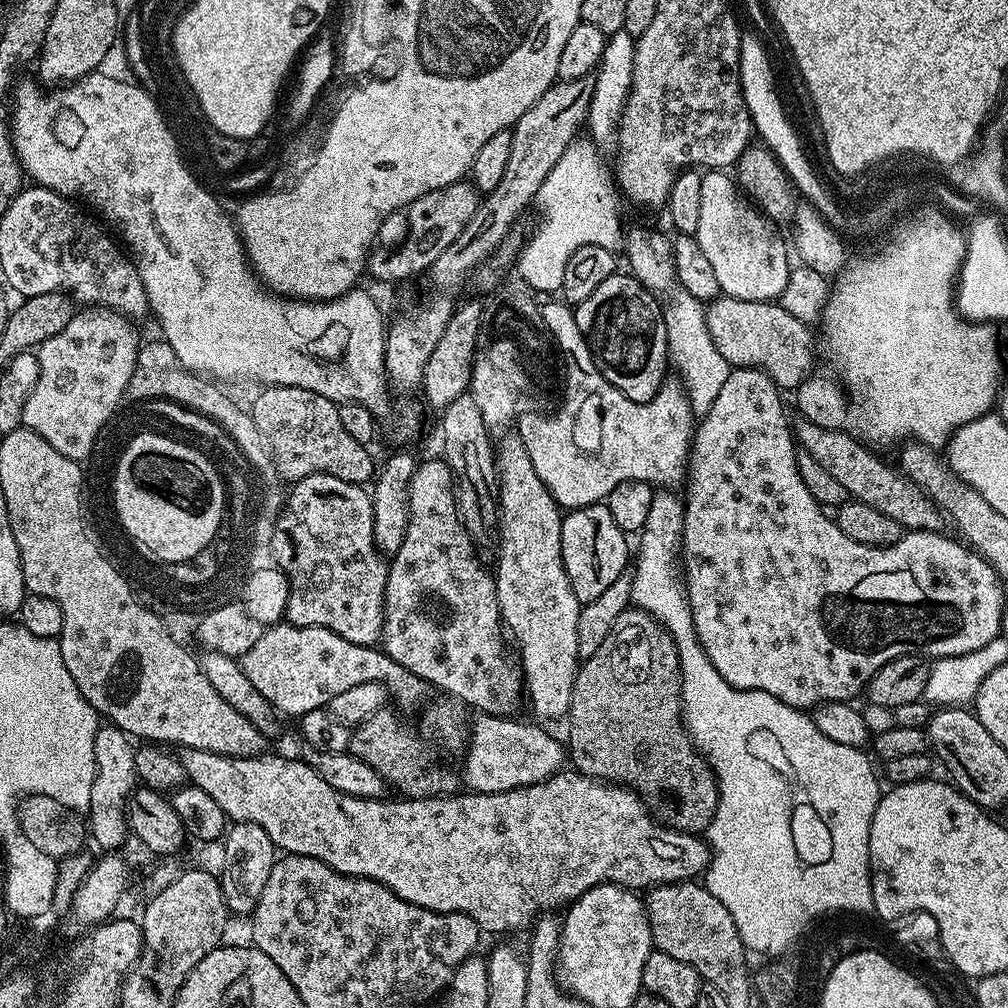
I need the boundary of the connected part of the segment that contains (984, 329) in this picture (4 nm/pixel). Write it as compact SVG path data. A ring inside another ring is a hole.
M939 215L940 216L928 216L925 218L925 220L918 221L917 224L914 225L913 228L905 234L905 236L898 237L897 240L893 242L893 244L886 245L885 248L881 250L881 252L872 252L869 254L869 256L858 257L857 260L854 260L854 258L849 259L838 273L838 275L835 277L834 287L830 292L830 303L825 309L824 315L822 317L822 325L824 324L824 336L826 339L828 339L828 360L833 364L834 367L836 367L836 372L838 375L840 375L841 382L844 383L844 392L846 395L848 395L848 400L846 397L844 397L843 390L840 389L834 381L827 380L826 377L819 376L819 374L813 374L809 376L808 379L805 380L799 388L795 389L794 392L794 396L796 396L796 404L798 407L800 407L799 415L803 417L803 419L809 420L811 424L817 424L817 426L820 428L831 428L833 430L843 430L845 432L849 432L849 434L856 437L857 440L869 446L875 446L877 449L888 448L891 446L891 444L897 443L896 445L899 445L901 442L908 442L913 440L915 443L924 444L930 449L940 450L943 449L945 445L947 445L949 438L952 437L952 433L956 432L962 426L966 426L966 422L974 422L974 418L984 416L987 412L991 412L997 407L998 397L1002 387L1000 375L1002 375L1004 372L1004 364L1002 361L1000 361L1000 340L998 337L996 337L996 332L994 330L995 327L993 327L991 323L969 322L968 320L962 318L960 312L957 311L957 297L954 295L954 293L957 291L957 279L960 275L960 268L964 262L966 236L965 233L961 231L961 229L959 232L959 230L956 229L955 226L947 220L949 219L947 215Z

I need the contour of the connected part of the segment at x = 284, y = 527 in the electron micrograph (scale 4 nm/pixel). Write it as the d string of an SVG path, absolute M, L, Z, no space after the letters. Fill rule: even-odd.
M310 474L306 478L295 481L291 488L292 493L288 492L286 496L289 506L282 512L282 518L279 518L280 526L276 529L276 537L273 540L275 567L288 577L287 623L294 626L325 628L346 638L346 642L354 642L358 646L370 648L379 645L384 634L384 595L386 594L389 561L385 559L374 542L374 510L369 489L354 482L342 482L342 478L334 478L334 474Z

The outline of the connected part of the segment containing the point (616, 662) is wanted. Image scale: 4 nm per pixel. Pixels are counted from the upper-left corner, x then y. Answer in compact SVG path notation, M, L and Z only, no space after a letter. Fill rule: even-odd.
M629 606L625 612L618 614L618 622L614 622L614 626L610 626L610 634L606 634L606 638L602 641L602 646L598 646L598 650L594 650L594 654L586 657L576 670L572 707L566 713L566 721L568 720L566 748L570 753L570 764L572 760L571 767L579 772L580 775L592 776L596 780L630 788L646 801L649 809L654 810L654 815L660 823L666 824L678 832L704 834L707 833L710 822L718 810L718 798L720 797L718 794L718 782L708 761L692 745L688 730L684 726L680 702L680 685L680 663L678 662L678 650L676 649L674 638L670 638L670 634L666 629L649 612L643 612L641 608Z

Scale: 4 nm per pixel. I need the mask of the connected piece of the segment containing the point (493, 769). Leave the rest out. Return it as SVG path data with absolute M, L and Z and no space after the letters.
M487 714L477 715L477 720L473 719L470 724L470 735L468 746L463 753L464 772L462 768L462 780L473 792L505 792L515 788L525 788L531 784L537 784L543 780L548 780L561 771L563 762L566 760L566 748L560 744L544 728L539 728L536 724L519 724L516 718L506 716L490 716Z

